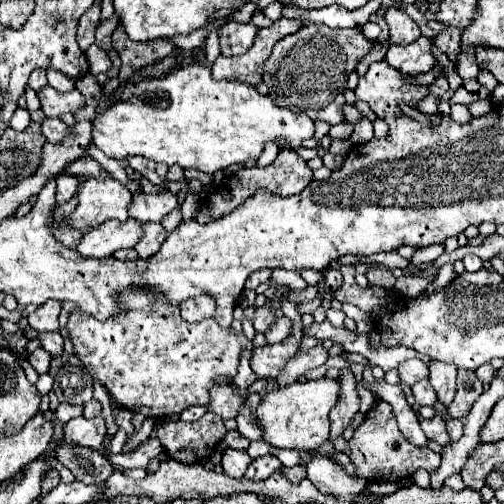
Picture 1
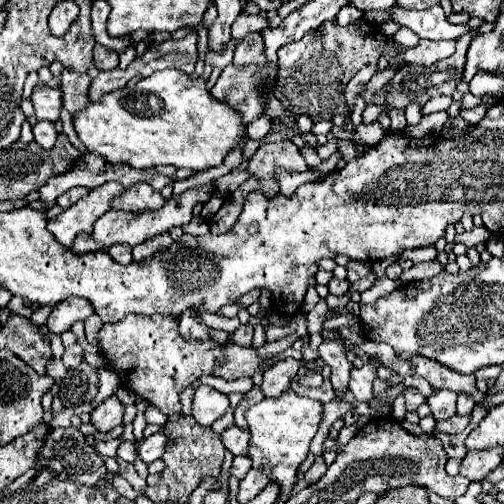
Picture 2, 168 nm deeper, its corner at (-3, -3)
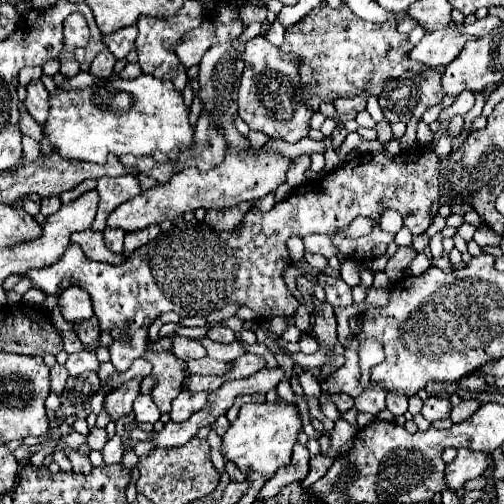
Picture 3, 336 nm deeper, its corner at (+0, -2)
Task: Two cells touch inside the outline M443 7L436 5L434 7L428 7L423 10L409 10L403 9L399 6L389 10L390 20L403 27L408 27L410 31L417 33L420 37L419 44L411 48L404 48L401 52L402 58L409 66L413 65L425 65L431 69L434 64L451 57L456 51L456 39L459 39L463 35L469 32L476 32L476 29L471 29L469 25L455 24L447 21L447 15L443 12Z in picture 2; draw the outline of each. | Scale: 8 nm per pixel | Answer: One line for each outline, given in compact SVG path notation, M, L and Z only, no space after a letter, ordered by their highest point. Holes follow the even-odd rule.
M441 4L423 10L394 6L389 10L389 16L394 23L408 27L418 37L431 41L456 40L469 32L476 32L476 29L471 29L467 24L450 23L443 11Z
M420 38L419 44L411 48L404 48L401 52L402 58L409 66L425 65L431 69L434 64L454 55L456 51L456 40L431 41Z

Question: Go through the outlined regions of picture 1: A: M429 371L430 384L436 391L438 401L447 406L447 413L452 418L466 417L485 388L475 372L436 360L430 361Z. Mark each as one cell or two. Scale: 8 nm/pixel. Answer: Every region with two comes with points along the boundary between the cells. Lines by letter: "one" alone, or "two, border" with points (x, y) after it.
A: two, border (459, 369), (456, 372), (455, 395), (447, 407)

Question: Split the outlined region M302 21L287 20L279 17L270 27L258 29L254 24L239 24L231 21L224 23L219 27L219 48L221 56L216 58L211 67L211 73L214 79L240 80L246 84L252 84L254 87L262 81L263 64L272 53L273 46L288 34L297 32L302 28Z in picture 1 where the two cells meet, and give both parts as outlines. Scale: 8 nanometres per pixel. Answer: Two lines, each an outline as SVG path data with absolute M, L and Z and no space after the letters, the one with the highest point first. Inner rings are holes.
M279 17L270 27L258 29L251 48L238 56L218 56L211 67L214 79L240 80L254 87L262 81L263 64L273 46L288 34L302 28L302 21Z
M235 21L224 23L218 29L221 56L226 57L238 56L247 52L258 32L254 24L239 24Z

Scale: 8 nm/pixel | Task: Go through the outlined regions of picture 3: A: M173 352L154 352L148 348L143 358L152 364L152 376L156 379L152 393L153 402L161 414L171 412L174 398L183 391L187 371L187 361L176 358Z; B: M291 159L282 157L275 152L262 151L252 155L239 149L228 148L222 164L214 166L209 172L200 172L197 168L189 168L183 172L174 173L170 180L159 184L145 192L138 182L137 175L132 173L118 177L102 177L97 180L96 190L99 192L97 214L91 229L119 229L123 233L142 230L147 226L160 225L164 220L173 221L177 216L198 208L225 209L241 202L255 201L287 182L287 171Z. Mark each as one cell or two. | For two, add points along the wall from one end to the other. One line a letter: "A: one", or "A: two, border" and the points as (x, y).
A: one
B: two, border (143, 192), (118, 205), (105, 219), (107, 228)

